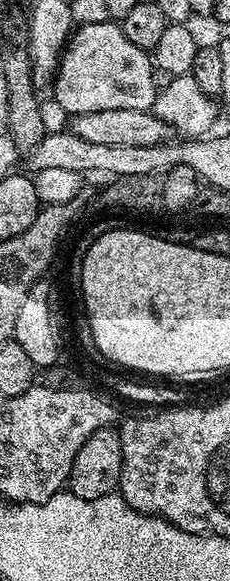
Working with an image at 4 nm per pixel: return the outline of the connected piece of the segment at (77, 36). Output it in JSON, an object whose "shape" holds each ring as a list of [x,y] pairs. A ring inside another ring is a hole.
{"shape":[[[112,20],[77,25],[56,65],[57,77],[55,73],[51,90],[57,96],[58,107],[66,109],[69,115],[119,108],[152,110],[159,92],[150,54],[135,47],[135,43],[123,35],[120,24]]]}

